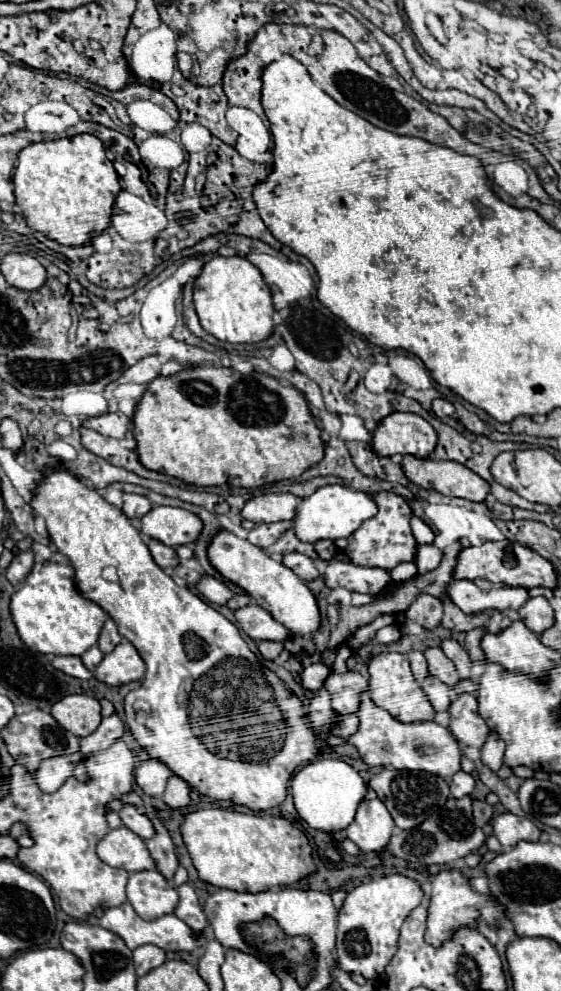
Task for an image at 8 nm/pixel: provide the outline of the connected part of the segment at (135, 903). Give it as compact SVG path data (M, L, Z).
M138 871L128 879L126 895L134 911L144 919L152 921L162 915L174 913L178 905L178 893L172 883L160 871Z

